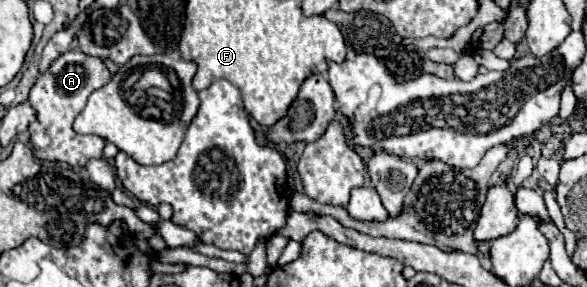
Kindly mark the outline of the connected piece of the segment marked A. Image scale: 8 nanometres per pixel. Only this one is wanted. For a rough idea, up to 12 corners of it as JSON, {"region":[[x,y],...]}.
{"region":[[68,50],[38,76],[30,142],[40,160],[84,166],[106,140],[72,130],[106,64]]}

